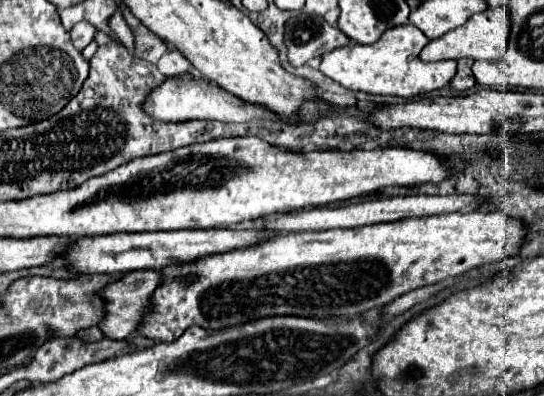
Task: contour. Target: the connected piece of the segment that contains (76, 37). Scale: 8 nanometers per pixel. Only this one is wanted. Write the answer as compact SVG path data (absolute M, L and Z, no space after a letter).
M79 22L71 28L71 40L73 40L73 46L77 50L83 50L89 42L93 42L93 36L95 36L95 28L89 24L89 22Z

